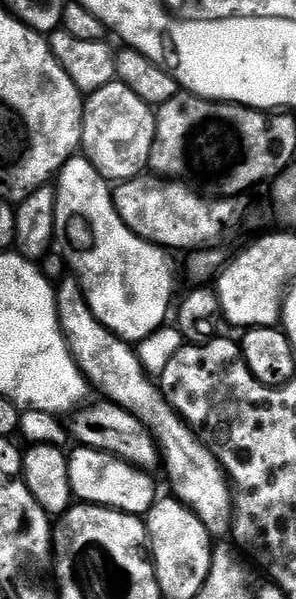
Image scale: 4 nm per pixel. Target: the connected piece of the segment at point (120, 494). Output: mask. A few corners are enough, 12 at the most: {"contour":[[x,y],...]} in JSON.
{"contour":[[101,449],[68,453],[72,496],[146,515],[153,474]]}

